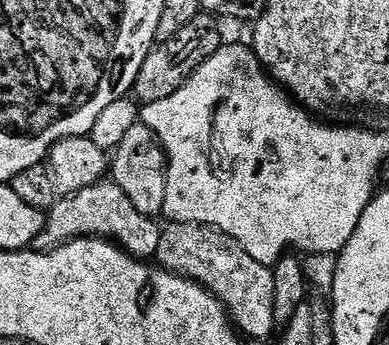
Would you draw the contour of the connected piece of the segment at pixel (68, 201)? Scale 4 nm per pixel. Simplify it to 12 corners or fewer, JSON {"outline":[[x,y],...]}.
{"outline":[[112,181],[61,196],[36,251],[73,239],[111,240],[157,256],[162,227]]}

